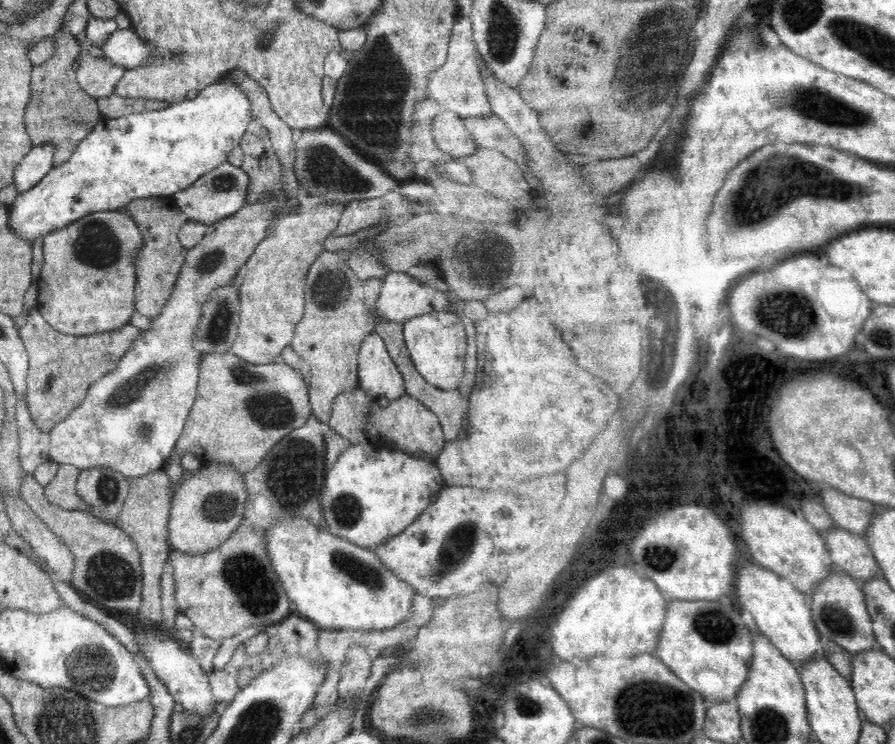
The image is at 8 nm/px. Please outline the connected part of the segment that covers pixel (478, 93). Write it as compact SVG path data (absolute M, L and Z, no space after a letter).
M470 15L459 17L452 28L453 41L449 43L448 62L443 68L435 70L428 78L429 94L432 100L438 102L443 110L452 110L461 116L482 118L492 114L492 106L486 93L486 86L481 74L479 52L474 42L472 19Z

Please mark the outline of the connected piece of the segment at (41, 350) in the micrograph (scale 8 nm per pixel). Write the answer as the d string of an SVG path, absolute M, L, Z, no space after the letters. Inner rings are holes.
M34 307L20 330L20 337L29 354L29 368L26 372L28 394L25 400L38 428L48 434L56 424L67 418L72 409L80 406L90 385L113 371L120 357L132 348L141 332L140 328L126 324L108 332L86 336L67 335L52 328L39 309Z

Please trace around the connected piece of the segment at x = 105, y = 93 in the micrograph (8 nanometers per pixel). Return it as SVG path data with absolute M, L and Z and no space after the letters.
M82 54L84 60L78 59L80 67L77 70L78 85L96 101L115 94L117 83L124 76L126 69L114 65L106 57L93 57Z

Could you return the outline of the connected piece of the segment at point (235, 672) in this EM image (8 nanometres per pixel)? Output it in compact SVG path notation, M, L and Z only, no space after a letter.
M243 643L237 646L229 663L222 670L215 670L212 674L208 674L212 695L214 695L217 702L223 702L228 706L236 698L236 694L240 692L240 668L244 666L246 658L248 658L248 655Z

